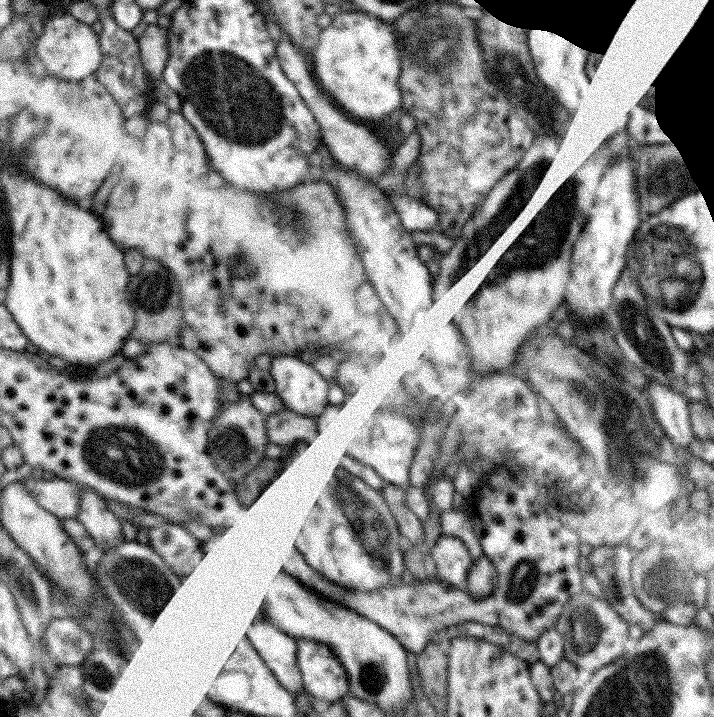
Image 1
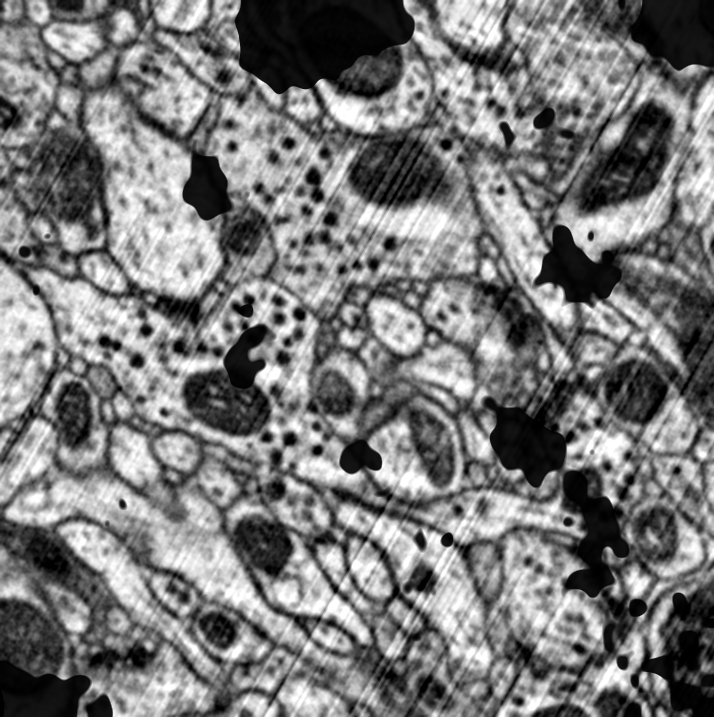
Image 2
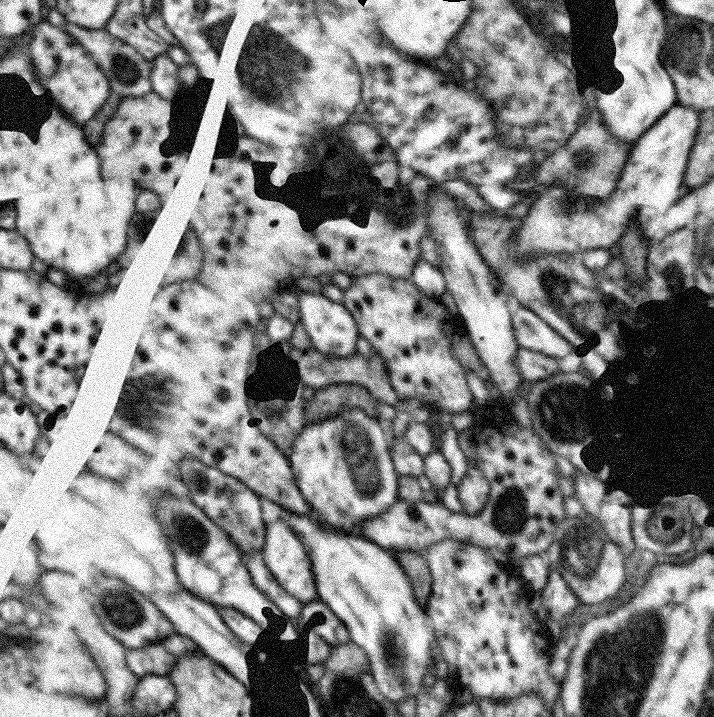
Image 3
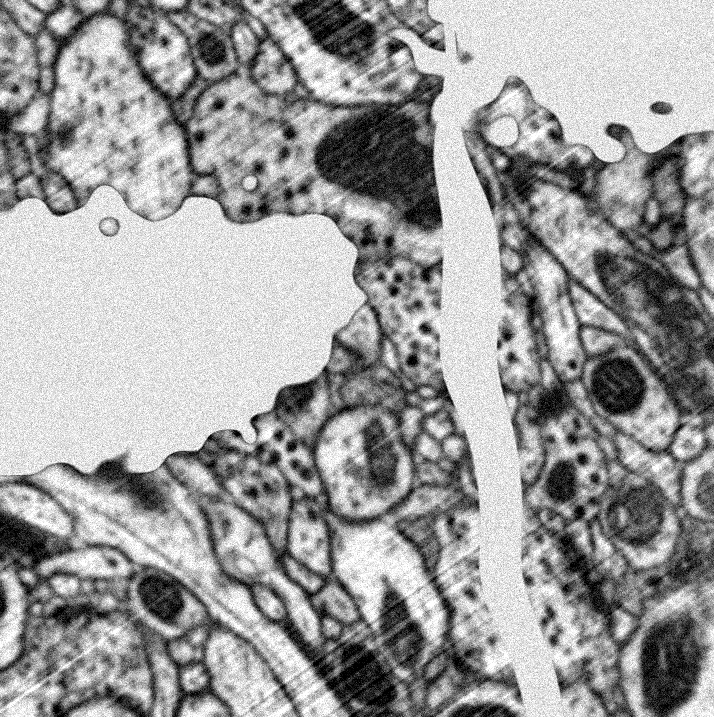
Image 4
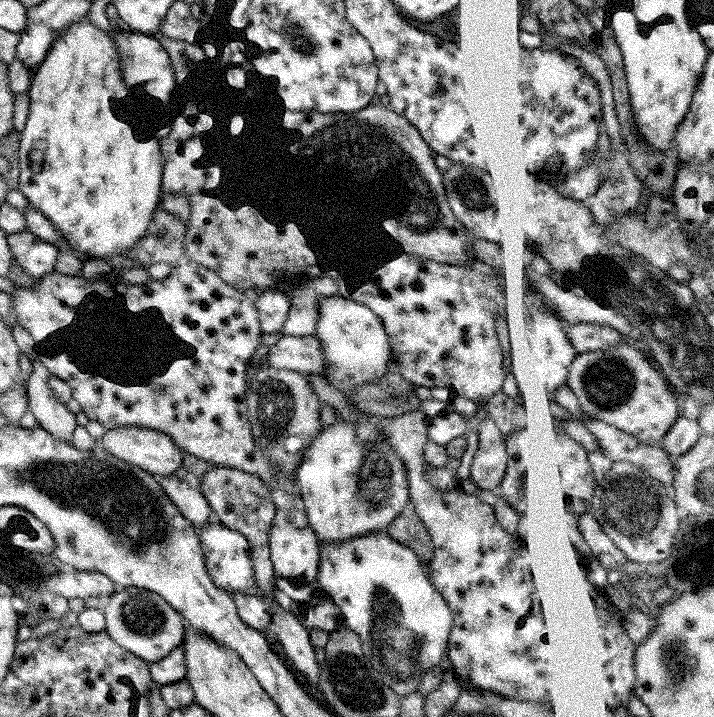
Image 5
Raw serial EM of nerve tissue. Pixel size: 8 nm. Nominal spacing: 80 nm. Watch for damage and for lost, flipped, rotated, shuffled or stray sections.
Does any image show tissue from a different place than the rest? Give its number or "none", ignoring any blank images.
none

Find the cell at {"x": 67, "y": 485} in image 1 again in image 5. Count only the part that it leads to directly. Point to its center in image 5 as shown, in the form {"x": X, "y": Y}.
{"x": 152, "y": 450}

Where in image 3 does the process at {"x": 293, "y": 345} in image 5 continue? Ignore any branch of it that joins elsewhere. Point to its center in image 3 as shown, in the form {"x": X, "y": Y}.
{"x": 316, "y": 371}

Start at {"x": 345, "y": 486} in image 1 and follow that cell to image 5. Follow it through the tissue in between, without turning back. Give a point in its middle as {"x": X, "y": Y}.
{"x": 352, "y": 486}

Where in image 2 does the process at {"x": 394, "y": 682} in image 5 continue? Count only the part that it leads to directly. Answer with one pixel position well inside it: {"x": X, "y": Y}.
{"x": 432, "y": 574}

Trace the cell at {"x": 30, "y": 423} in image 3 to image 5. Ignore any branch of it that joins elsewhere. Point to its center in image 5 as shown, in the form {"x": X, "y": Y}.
{"x": 53, "y": 415}

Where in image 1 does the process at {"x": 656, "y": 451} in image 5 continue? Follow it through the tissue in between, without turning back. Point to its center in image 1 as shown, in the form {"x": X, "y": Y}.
{"x": 612, "y": 565}

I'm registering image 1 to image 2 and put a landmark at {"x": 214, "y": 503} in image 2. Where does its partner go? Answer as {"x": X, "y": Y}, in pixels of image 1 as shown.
{"x": 100, "y": 552}

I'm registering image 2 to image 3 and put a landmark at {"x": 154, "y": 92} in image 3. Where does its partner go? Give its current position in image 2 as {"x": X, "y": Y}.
{"x": 256, "y": 94}

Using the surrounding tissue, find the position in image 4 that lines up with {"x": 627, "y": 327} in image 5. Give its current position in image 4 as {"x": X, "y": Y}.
{"x": 631, "y": 331}

